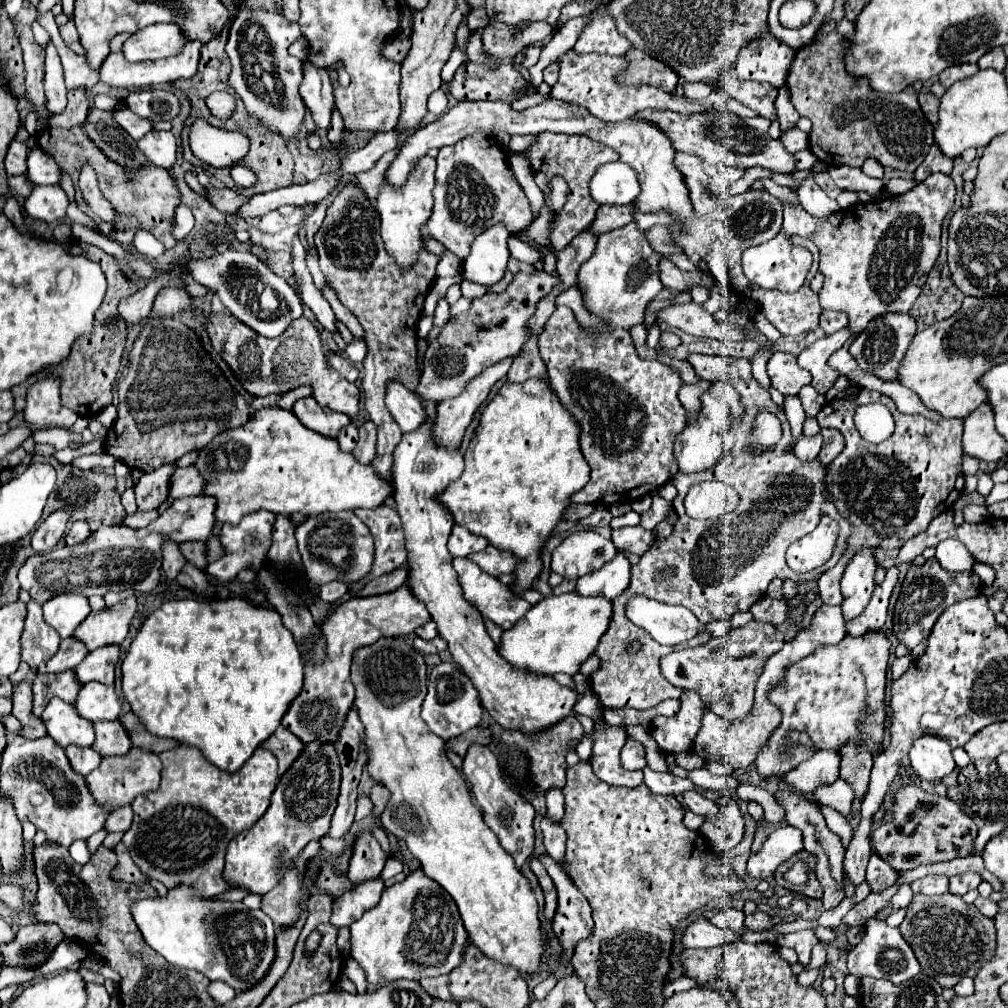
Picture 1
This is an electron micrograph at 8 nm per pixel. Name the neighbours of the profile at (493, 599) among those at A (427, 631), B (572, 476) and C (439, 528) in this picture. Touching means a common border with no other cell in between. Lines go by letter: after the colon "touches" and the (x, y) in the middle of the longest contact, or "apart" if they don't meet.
A: apart
B: touches (512, 593)
C: touches (462, 589)

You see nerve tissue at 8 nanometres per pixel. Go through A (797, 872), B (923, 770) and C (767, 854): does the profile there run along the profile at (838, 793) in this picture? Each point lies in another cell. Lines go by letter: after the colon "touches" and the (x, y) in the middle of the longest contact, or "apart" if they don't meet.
A: apart
B: apart
C: apart

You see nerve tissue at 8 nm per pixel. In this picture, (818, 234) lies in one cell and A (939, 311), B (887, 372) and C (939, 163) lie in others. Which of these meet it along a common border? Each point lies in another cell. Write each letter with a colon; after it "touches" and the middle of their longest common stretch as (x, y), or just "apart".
A: touches (923, 283)
B: touches (880, 316)
C: touches (933, 173)

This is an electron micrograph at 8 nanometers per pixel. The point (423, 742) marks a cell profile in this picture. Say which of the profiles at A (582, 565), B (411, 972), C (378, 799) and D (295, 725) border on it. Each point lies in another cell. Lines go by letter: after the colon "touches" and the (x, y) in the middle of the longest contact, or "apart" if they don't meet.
A: apart
B: touches (450, 897)
C: touches (388, 798)
D: touches (361, 647)

